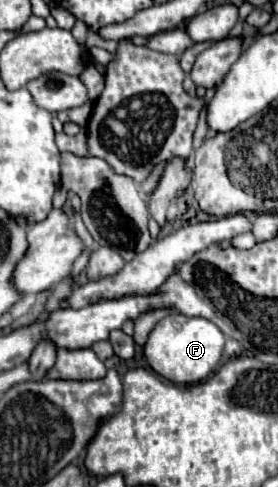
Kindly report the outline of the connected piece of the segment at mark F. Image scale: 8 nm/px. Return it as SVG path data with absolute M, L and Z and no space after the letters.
M171 313L165 319L161 319L151 331L145 345L145 357L149 365L171 383L177 385L199 383L207 379L219 365L223 355L223 345L225 345L225 335L219 331L215 323L203 317L187 317L181 313Z

